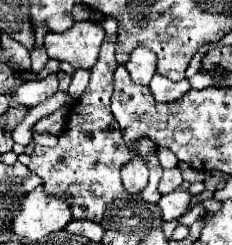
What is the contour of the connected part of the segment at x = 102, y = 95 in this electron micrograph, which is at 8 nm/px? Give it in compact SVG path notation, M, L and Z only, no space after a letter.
M105 16L103 20L105 38L99 53L97 64L91 68L90 82L87 92L69 108L67 114L67 130L59 138L55 148L35 146L29 162L29 170L43 178L43 186L49 194L59 196L69 202L73 218L87 218L101 222L105 208L117 198L131 198L131 194L123 188L120 177L123 164L131 160L131 156L141 156L149 168L149 184L139 194L141 200L155 204L161 194L157 184L161 180L163 168L159 168L157 146L151 140L137 140L135 148L127 148L123 144L123 136L119 124L115 124L111 112L111 92L113 92L113 70L115 62L115 42L117 42L117 20L113 16Z

